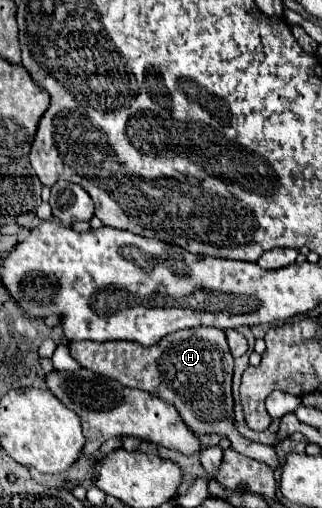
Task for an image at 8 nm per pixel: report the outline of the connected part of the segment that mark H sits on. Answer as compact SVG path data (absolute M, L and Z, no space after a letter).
M215 327L183 329L163 337L157 345L151 347L143 347L135 341L71 341L69 353L75 361L93 373L117 379L125 387L151 391L161 399L171 401L187 427L191 427L191 431L197 435L223 433L231 441L231 449L251 459L263 461L271 469L277 469L279 457L275 455L275 447L247 441L233 427L233 357L229 353L225 331Z

